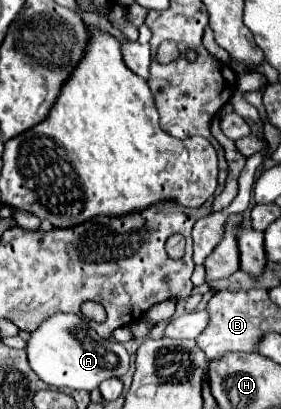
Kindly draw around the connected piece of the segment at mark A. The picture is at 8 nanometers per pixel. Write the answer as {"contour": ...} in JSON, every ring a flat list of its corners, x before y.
{"contour":[[55,313,31,333,31,339,27,341,27,359,31,369,47,385,85,391,97,389,105,379,121,379,129,371,127,349,117,341,113,343,113,339,99,337,95,329,87,325,87,321,81,321,79,315,71,313]]}

